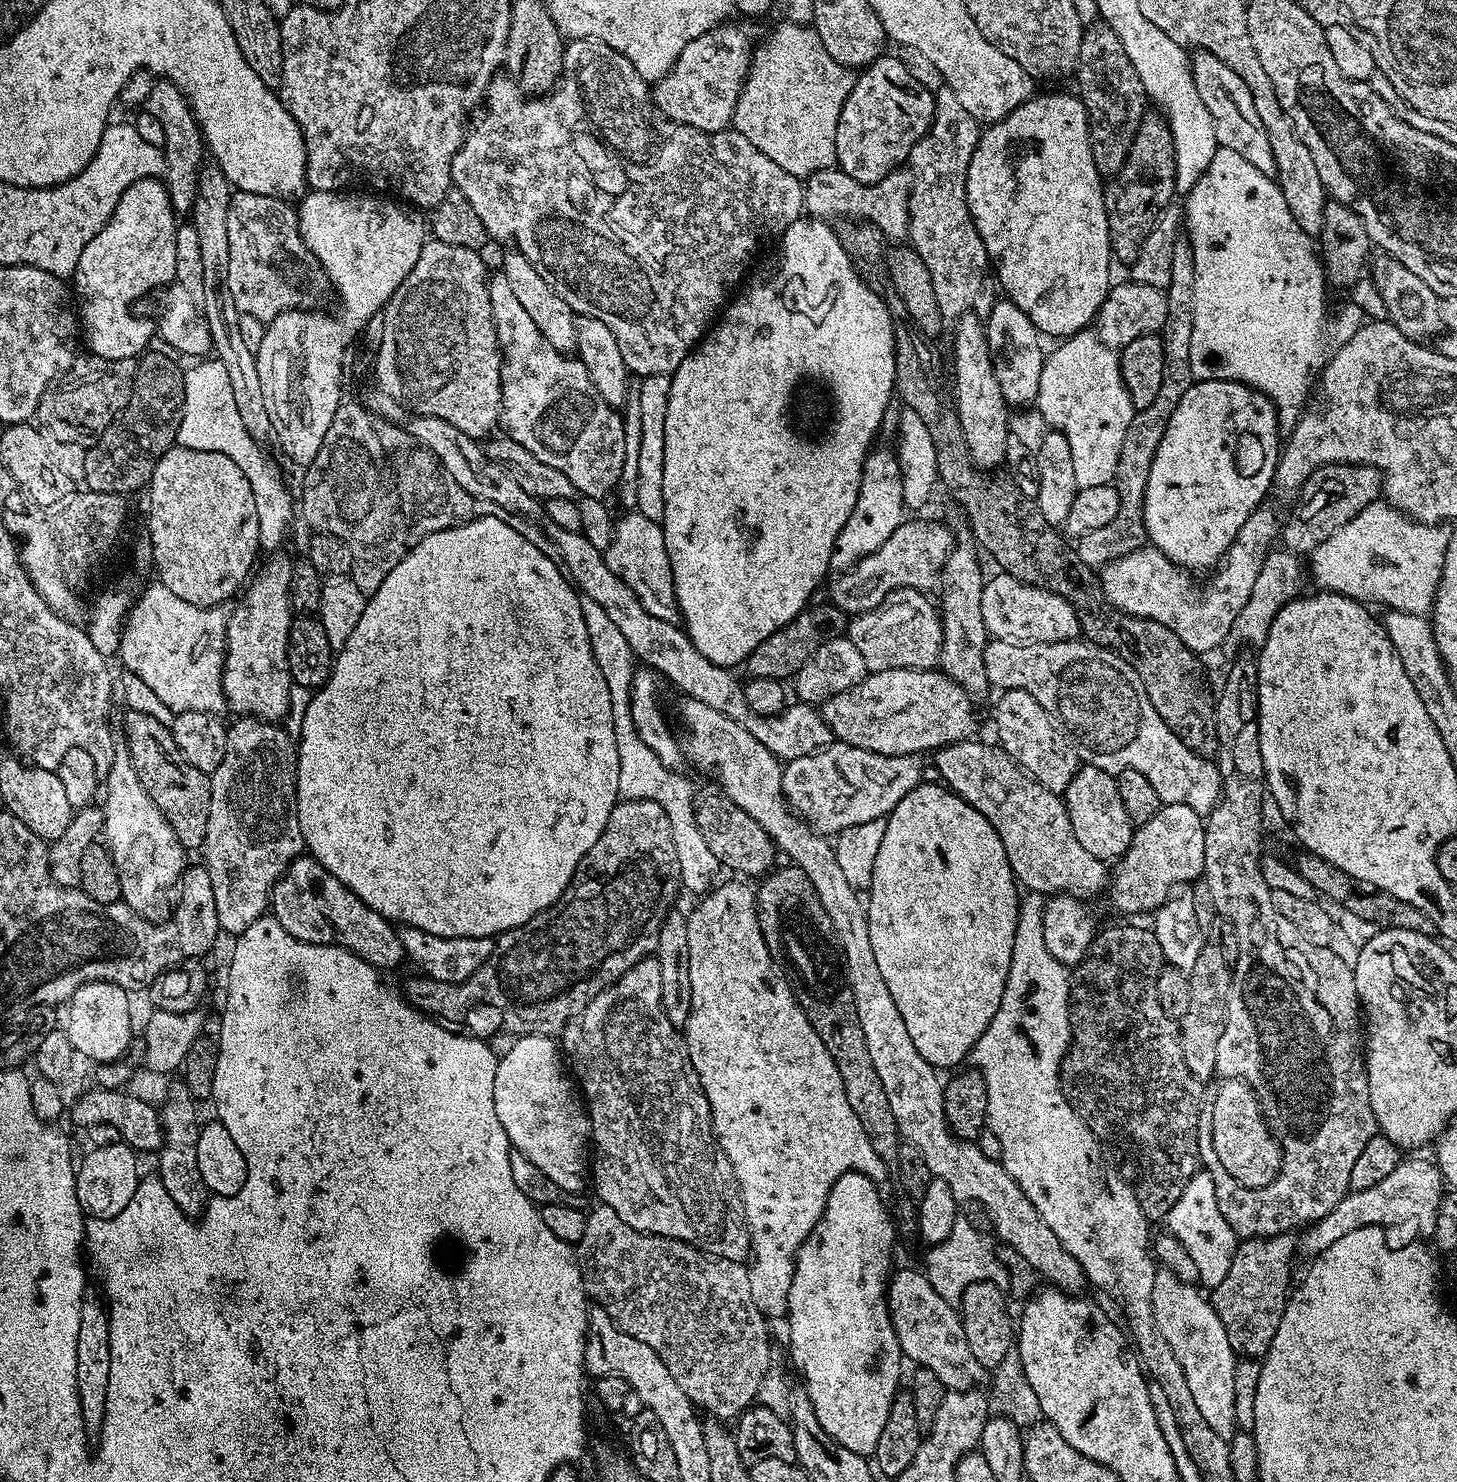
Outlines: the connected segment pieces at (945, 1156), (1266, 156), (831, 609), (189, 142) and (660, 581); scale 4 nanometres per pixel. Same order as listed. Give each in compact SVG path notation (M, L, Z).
M689 698L681 701L680 720L688 731L682 736L687 759L692 759L702 771L713 772L715 783L722 791L742 806L742 810L766 830L773 845L783 855L785 852L792 859L789 861L814 882L814 890L818 890L818 898L822 898L822 906L826 914L830 914L830 922L834 922L834 934L838 934L846 958L850 990L854 990L858 1022L862 1022L862 1038L866 1038L874 1070L878 1070L878 1078L882 1078L882 1087L886 1089L890 1110L894 1110L894 1122L898 1122L903 1143L918 1148L933 1177L950 1186L957 1205L977 1204L988 1215L997 1238L1009 1244L1017 1257L1026 1258L1036 1274L1044 1275L1047 1283L1057 1289L1069 1294L1079 1293L1080 1287L1086 1284L1082 1265L1074 1254L1064 1249L1054 1230L1046 1226L1030 1198L1022 1194L1016 1179L1007 1173L1000 1160L991 1160L982 1154L976 1142L958 1140L948 1129L944 1113L945 1081L940 1080L941 1073L918 1054L906 1030L906 1022L902 1022L902 1014L898 1014L898 1006L894 1006L894 998L890 990L886 990L886 978L882 978L878 961L874 959L865 901L857 888L846 882L835 847L827 844L821 833L808 827L789 808L782 790L782 761L733 718L700 701Z
M1206 50L1193 51L1190 59L1194 86L1198 86L1202 103L1206 105L1206 110L1210 110L1210 118L1214 118L1217 145L1226 150L1234 150L1234 154L1242 154L1250 166L1258 166L1262 174L1275 177L1274 150L1270 150L1270 138L1266 134L1266 126L1262 126L1262 118L1258 118L1250 86L1246 86L1246 82L1242 82L1242 78L1234 74L1230 66L1226 66L1226 62Z
M830 602L816 603L809 603L808 607L798 613L790 623L782 626L782 630L770 634L766 642L762 642L748 655L746 669L748 668L749 677L787 681L787 676L788 679L795 677L796 672L802 670L802 666L806 666L806 658L810 658L810 654L814 654L818 646L826 646L826 642L841 639L845 635L849 621L846 613Z
M163 78L153 83L150 98L146 98L142 108L143 111L154 114L158 122L162 122L164 161L166 162L162 180L167 187L172 206L177 213L191 213L196 198L200 195L200 170L206 164L206 145L200 134L200 126L192 117L192 109L189 108L184 95L178 90L178 86L174 86L169 80Z
M628 510L623 513L624 517L616 520L616 529L612 535L612 541L608 548L603 549L604 561L606 566L610 566L610 570L614 570L614 574L618 578L622 578L627 586L638 596L638 601L642 602L642 606L664 622L670 622L679 625L680 607L678 606L678 598L674 590L674 578L670 570L670 558L666 554L666 538L664 537L663 527L657 521L646 518L641 512Z

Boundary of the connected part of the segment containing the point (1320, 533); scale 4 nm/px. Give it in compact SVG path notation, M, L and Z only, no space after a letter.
M1327 464L1312 472L1311 478L1304 483L1298 493L1300 501L1296 509L1282 524L1282 540L1292 552L1310 554L1334 530L1346 526L1350 518L1357 516L1363 508L1377 503L1382 496L1382 473L1368 464Z

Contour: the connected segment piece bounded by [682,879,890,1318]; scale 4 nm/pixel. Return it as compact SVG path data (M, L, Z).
M736 880L730 881L729 884L717 883L701 899L705 900L693 912L687 913L688 937L690 938L690 1018L682 1029L682 1035L684 1043L688 1045L690 1062L702 1082L702 1090L706 1094L708 1105L712 1111L712 1128L716 1132L716 1140L726 1154L726 1158L730 1158L730 1166L734 1166L734 1174L738 1178L740 1197L744 1203L744 1222L748 1229L752 1255L747 1269L754 1306L758 1306L758 1310L765 1318L773 1318L772 1316L784 1318L788 1315L790 1282L794 1276L794 1266L796 1265L794 1253L800 1249L805 1237L820 1221L820 1216L826 1206L826 1198L830 1194L834 1182L838 1182L838 1178L842 1178L842 1174L847 1172L861 1172L874 1181L883 1182L887 1176L890 1176L890 1169L882 1162L882 1158L878 1158L878 1154L874 1154L874 1146L870 1142L866 1130L862 1130L862 1122L858 1122L852 1104L846 1102L846 1090L842 1086L838 1066L834 1066L834 1058L830 1058L826 1046L822 1046L822 1038L818 1038L814 1026L810 1026L804 1011L801 1008L782 1010L778 1000L772 1000L772 992L786 991L789 988L788 982L784 979L784 974L780 971L776 961L772 959L770 950L764 941L756 913L756 894L753 885L750 886L748 884L751 883Z

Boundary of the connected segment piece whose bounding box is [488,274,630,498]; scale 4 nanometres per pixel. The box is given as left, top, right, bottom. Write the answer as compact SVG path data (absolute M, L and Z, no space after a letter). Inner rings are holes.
M492 274L488 277L490 290L490 310L494 318L494 326L500 343L502 363L500 381L502 382L502 406L500 407L500 423L503 435L509 436L518 446L526 446L538 462L546 462L546 466L554 466L554 470L562 470L570 482L574 482L580 496L607 497L607 492L617 487L622 474L622 462L626 458L626 450L630 440L624 433L624 420L621 413L608 405L594 390L594 382L590 382L590 374L586 366L578 358L559 352L546 338L542 338L542 330L534 326L530 314L522 310L518 298L510 290L510 282L506 282L503 274Z

